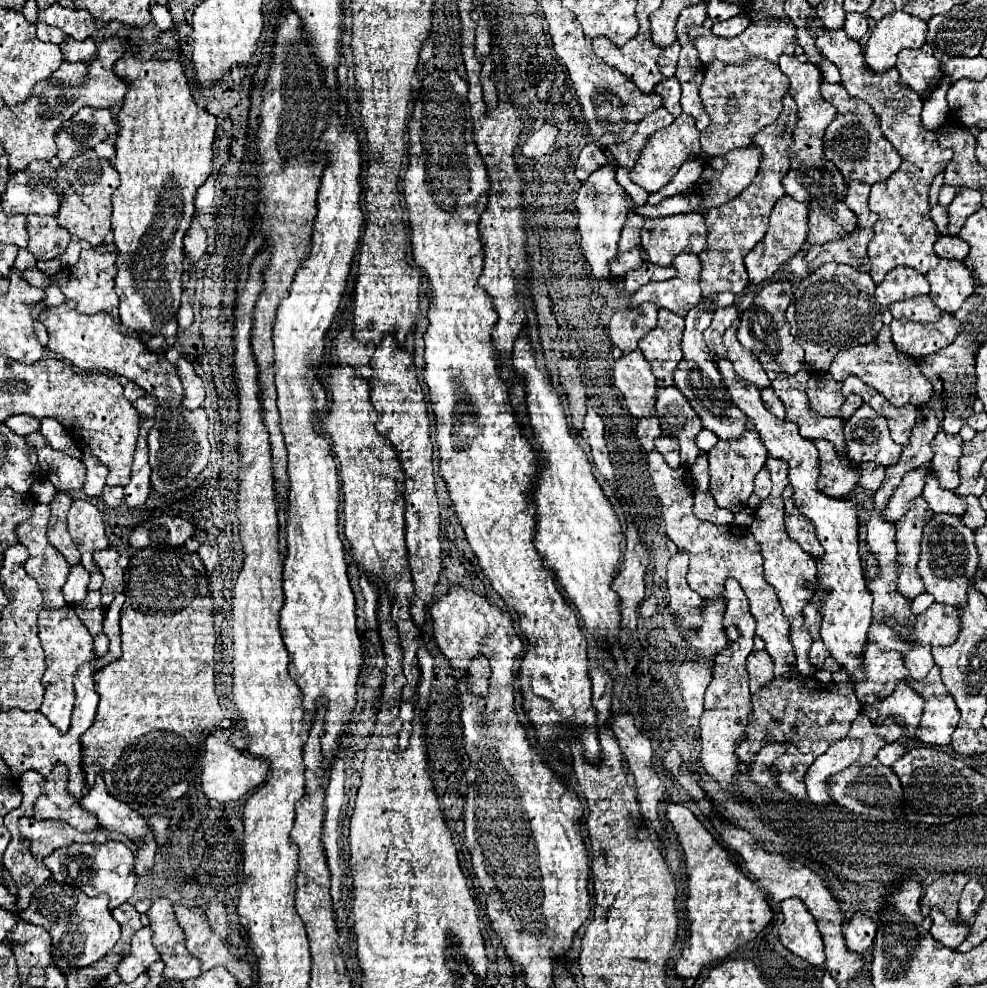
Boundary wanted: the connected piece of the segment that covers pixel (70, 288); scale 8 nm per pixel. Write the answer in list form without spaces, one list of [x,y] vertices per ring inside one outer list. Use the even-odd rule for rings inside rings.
[[[103,244],[97,248],[85,248],[79,262],[75,266],[69,266],[67,270],[61,270],[59,274],[47,278],[39,270],[25,270],[23,276],[27,282],[35,288],[45,288],[47,282],[59,282],[59,288],[63,290],[67,300],[77,300],[77,312],[79,314],[97,314],[97,312],[113,312],[117,308],[119,298],[115,294],[115,274],[117,274],[117,248],[115,244]]]

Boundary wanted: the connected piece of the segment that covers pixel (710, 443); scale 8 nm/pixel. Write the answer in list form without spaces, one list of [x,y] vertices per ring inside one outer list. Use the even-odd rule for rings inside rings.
[[[701,430],[701,434],[695,438],[695,444],[701,452],[709,452],[715,444],[717,444],[719,438],[715,438],[715,434],[711,434],[709,430]]]

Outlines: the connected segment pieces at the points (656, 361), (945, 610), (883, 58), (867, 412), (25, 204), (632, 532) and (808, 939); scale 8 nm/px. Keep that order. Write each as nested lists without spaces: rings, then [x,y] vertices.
[[[659,308],[657,326],[639,342],[639,348],[653,368],[653,374],[659,380],[665,380],[671,376],[677,368],[677,364],[683,358],[681,352],[681,336],[683,336],[683,318]]]
[[[931,604],[923,614],[915,618],[911,628],[903,628],[895,618],[883,618],[887,626],[891,626],[899,636],[907,638],[907,642],[915,642],[921,646],[949,646],[957,640],[961,630],[961,618],[957,608],[947,604]]]
[[[891,12],[883,16],[871,30],[865,46],[867,66],[883,72],[895,66],[895,58],[905,48],[919,48],[925,44],[927,24],[907,12]]]
[[[867,404],[853,412],[845,422],[847,458],[855,464],[875,462],[881,466],[891,466],[901,456],[901,446],[891,440],[887,420]]]
[[[33,162],[27,170],[11,174],[3,192],[3,212],[7,216],[55,216],[61,198],[51,190],[51,174],[55,174],[55,170],[49,162]]]
[[[627,520],[627,540],[625,540],[625,562],[621,576],[615,578],[613,590],[621,598],[621,626],[637,628],[637,608],[645,596],[645,570],[649,564],[647,550],[639,540],[639,532],[631,520]]]
[[[797,898],[783,900],[781,910],[785,916],[785,920],[779,925],[781,944],[799,958],[807,960],[809,964],[821,966],[825,962],[825,952],[815,918],[807,912],[805,904]]]

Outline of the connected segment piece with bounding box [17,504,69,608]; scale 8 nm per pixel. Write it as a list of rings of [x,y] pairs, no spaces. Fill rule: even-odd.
[[[35,504],[33,506],[33,514],[25,522],[21,522],[17,526],[17,538],[29,550],[29,558],[25,562],[25,570],[27,570],[29,576],[33,576],[39,582],[39,588],[43,592],[43,608],[61,608],[61,606],[67,606],[67,602],[63,600],[63,594],[61,594],[61,586],[65,584],[65,580],[69,576],[69,564],[59,554],[59,550],[51,548],[51,544],[47,542],[49,514],[51,514],[49,506]]]

